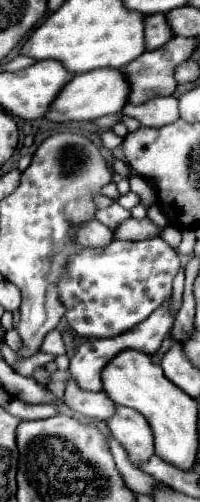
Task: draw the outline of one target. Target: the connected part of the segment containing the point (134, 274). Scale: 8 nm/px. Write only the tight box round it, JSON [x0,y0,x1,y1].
[57,236,179,338]

